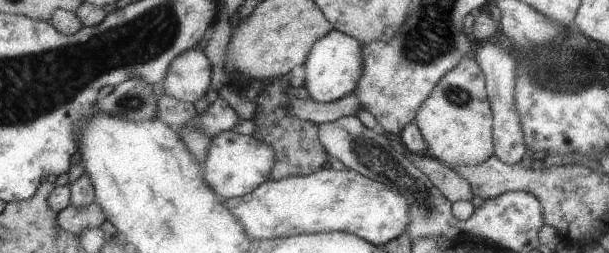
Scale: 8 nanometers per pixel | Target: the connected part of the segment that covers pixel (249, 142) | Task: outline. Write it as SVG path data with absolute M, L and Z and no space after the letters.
M225 130L211 139L209 153L203 165L209 187L223 198L236 198L256 190L269 178L276 165L276 151L271 145L255 139L252 135Z

